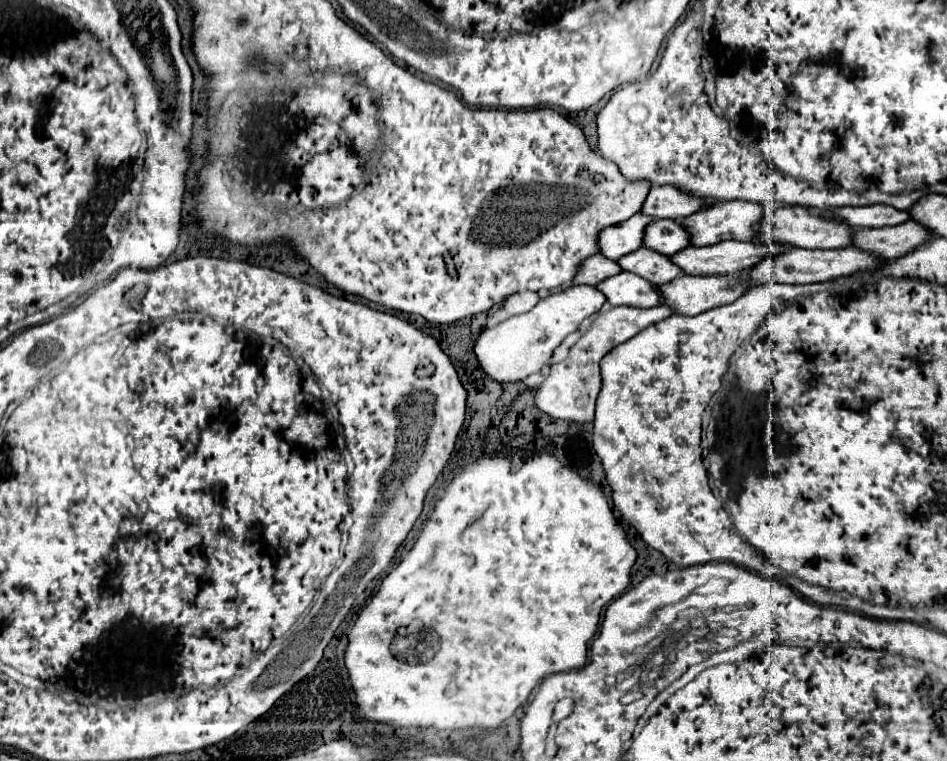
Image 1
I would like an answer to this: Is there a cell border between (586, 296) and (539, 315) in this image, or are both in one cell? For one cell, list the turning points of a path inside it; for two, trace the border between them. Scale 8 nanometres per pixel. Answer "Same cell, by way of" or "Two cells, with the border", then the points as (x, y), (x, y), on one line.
Same cell, by way of (563, 304)

